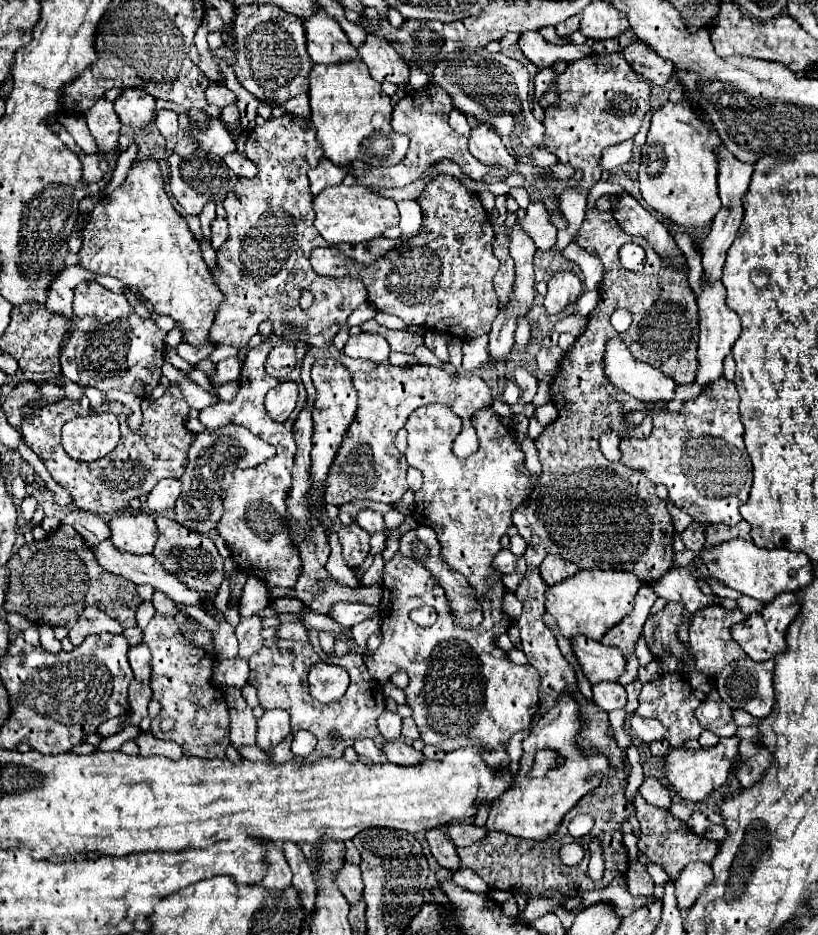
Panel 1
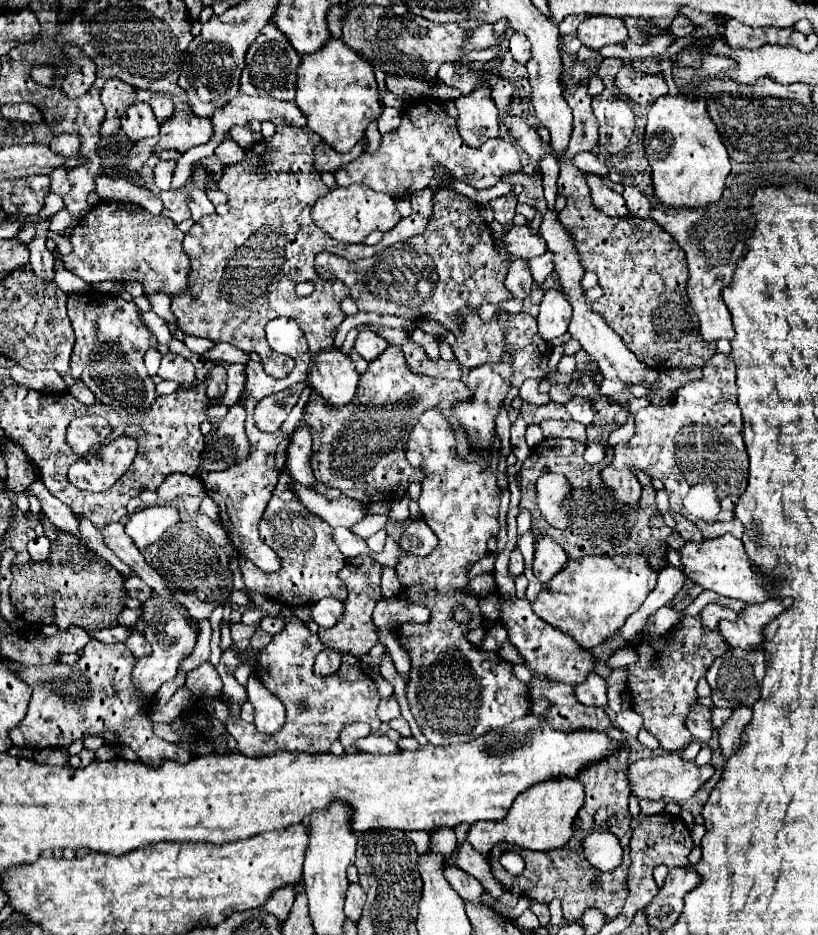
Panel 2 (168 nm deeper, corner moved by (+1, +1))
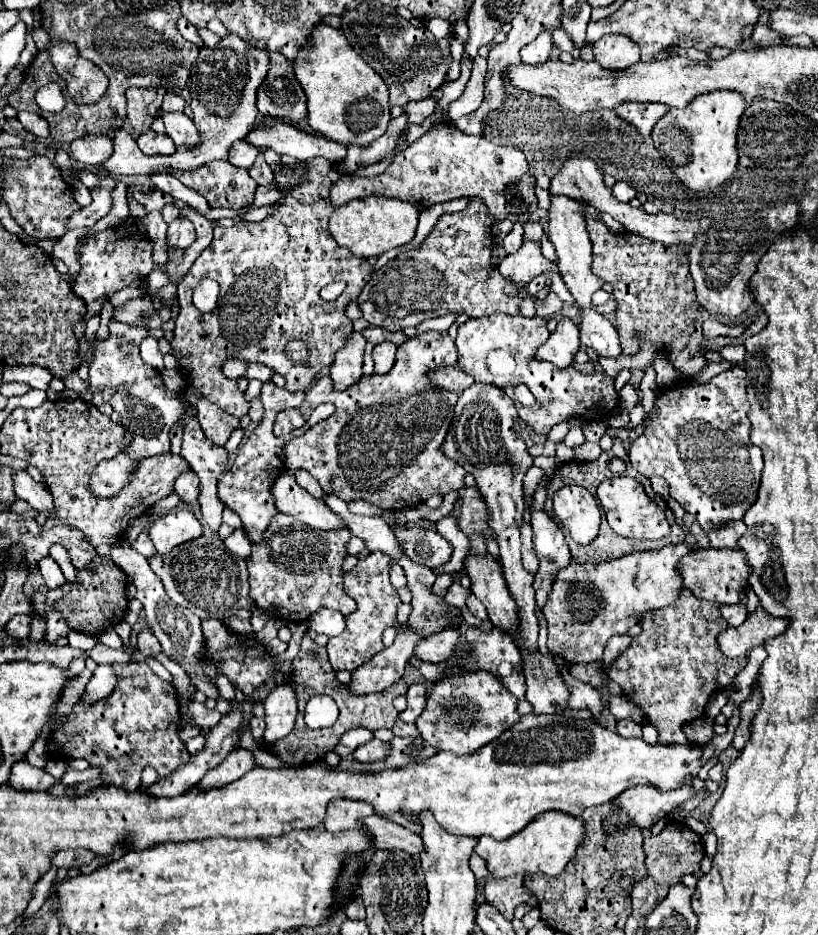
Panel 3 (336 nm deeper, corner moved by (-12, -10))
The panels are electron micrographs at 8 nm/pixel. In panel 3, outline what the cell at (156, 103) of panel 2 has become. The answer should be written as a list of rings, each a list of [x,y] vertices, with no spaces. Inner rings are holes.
[[[165,94],[161,108],[163,108],[163,110],[173,110],[173,112],[177,112],[177,110],[183,110],[183,108],[185,108],[185,100],[183,100],[181,96],[177,96],[177,94]]]

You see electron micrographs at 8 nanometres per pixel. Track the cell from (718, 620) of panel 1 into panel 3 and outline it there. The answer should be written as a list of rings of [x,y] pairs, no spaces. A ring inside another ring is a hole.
[[[743,598],[741,602],[737,602],[737,606],[721,606],[721,616],[727,624],[743,624],[747,618],[747,608],[745,608],[747,598]]]

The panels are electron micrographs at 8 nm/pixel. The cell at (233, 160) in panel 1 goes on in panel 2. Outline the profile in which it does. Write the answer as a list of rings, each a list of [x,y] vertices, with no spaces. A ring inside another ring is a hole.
[[[224,139],[218,147],[216,147],[216,157],[224,163],[224,165],[234,165],[240,163],[244,159],[244,151],[242,147],[232,141],[232,139]]]

